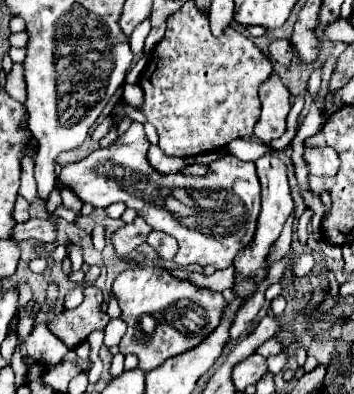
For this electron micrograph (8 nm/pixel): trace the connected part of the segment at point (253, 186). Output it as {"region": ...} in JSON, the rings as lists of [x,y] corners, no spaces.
{"region":[[[132,124],[128,132],[118,136],[118,140],[108,148],[98,148],[88,158],[78,162],[66,164],[60,172],[56,188],[70,188],[82,204],[92,204],[94,208],[108,208],[114,202],[124,202],[128,208],[134,208],[154,230],[166,230],[170,236],[178,240],[178,252],[174,256],[174,264],[212,264],[214,268],[228,268],[232,266],[236,254],[252,242],[252,234],[256,232],[256,220],[260,214],[260,182],[256,176],[254,162],[242,162],[230,154],[210,162],[206,176],[182,176],[182,174],[168,174],[162,176],[154,172],[154,168],[146,160],[148,152],[148,138],[144,134],[142,124]]]}

